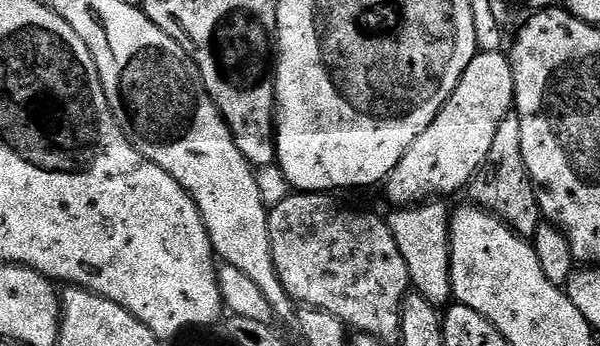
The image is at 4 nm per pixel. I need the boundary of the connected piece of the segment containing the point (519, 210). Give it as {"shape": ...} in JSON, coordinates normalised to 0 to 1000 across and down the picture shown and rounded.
{"shape":[[[850,327],[832,350],[832,376],[818,416],[818,442],[812,442],[808,471],[795,494],[793,512],[778,543],[787,584],[803,610],[817,610],[830,633],[840,636],[853,668],[870,685],[887,685],[905,650],[905,624],[895,578],[895,543],[888,538],[872,465],[872,382],[865,338]]]}

